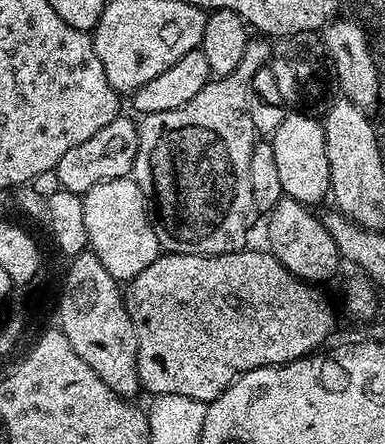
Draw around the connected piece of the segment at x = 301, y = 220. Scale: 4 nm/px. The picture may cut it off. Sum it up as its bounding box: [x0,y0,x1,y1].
[265,196,340,284]

